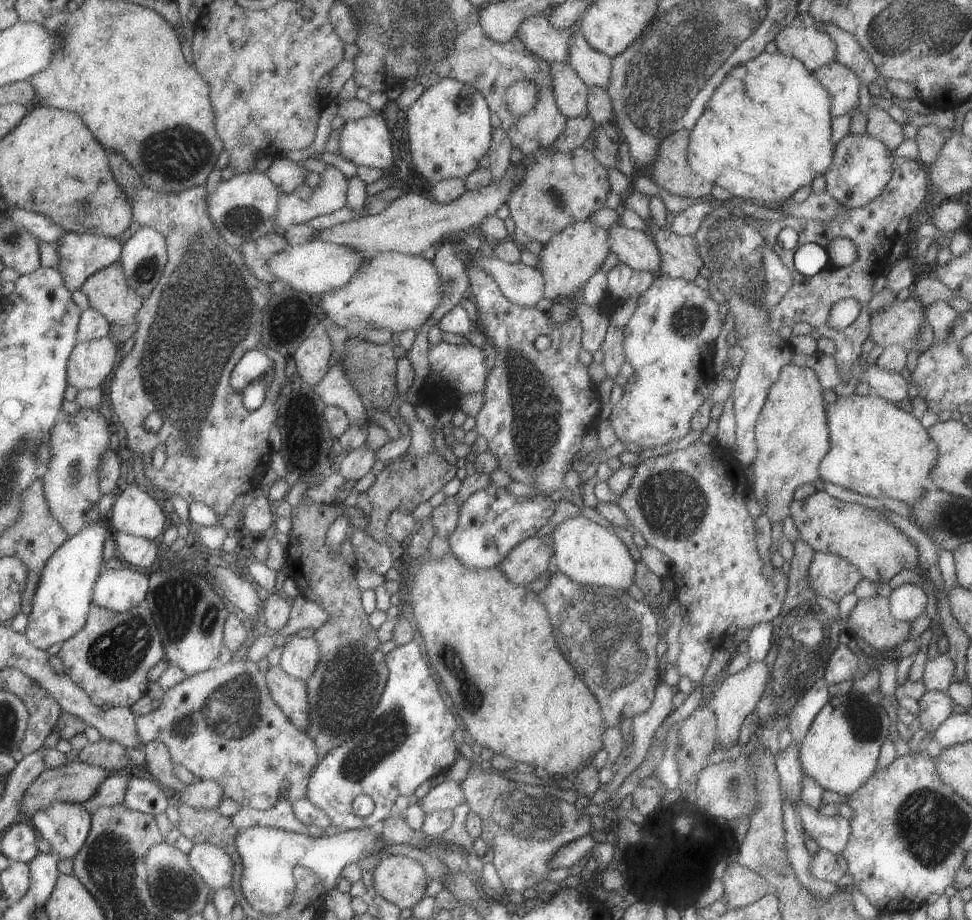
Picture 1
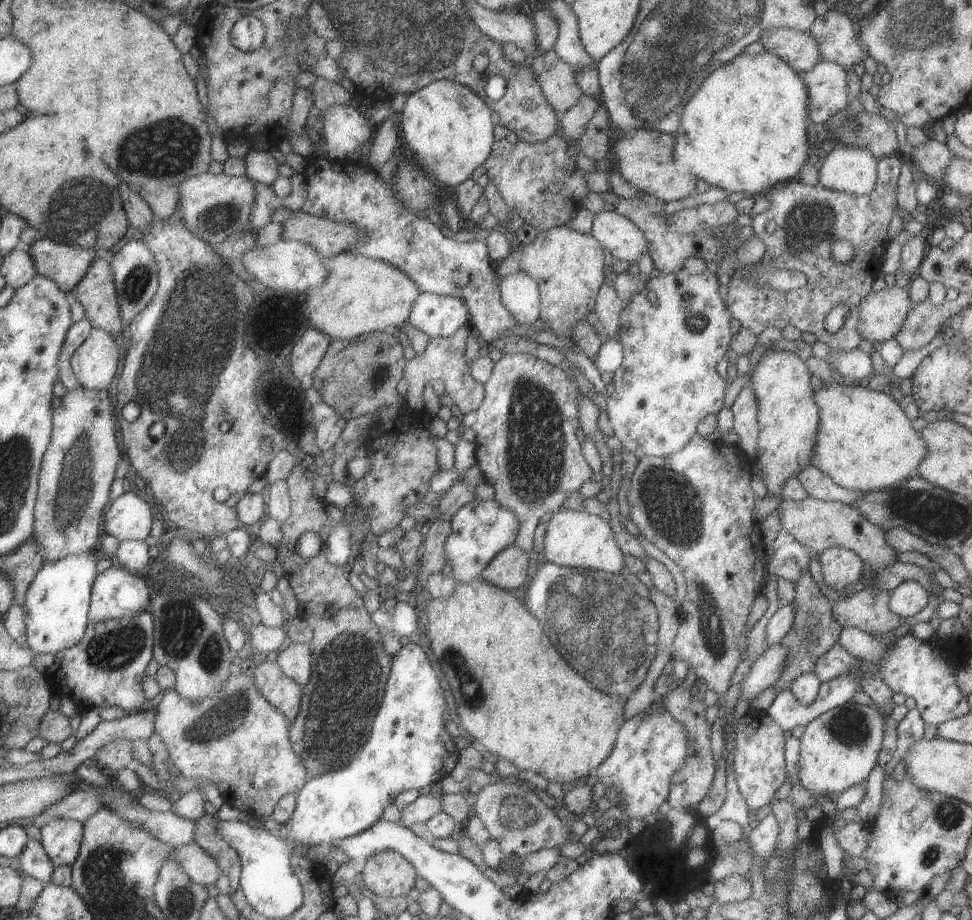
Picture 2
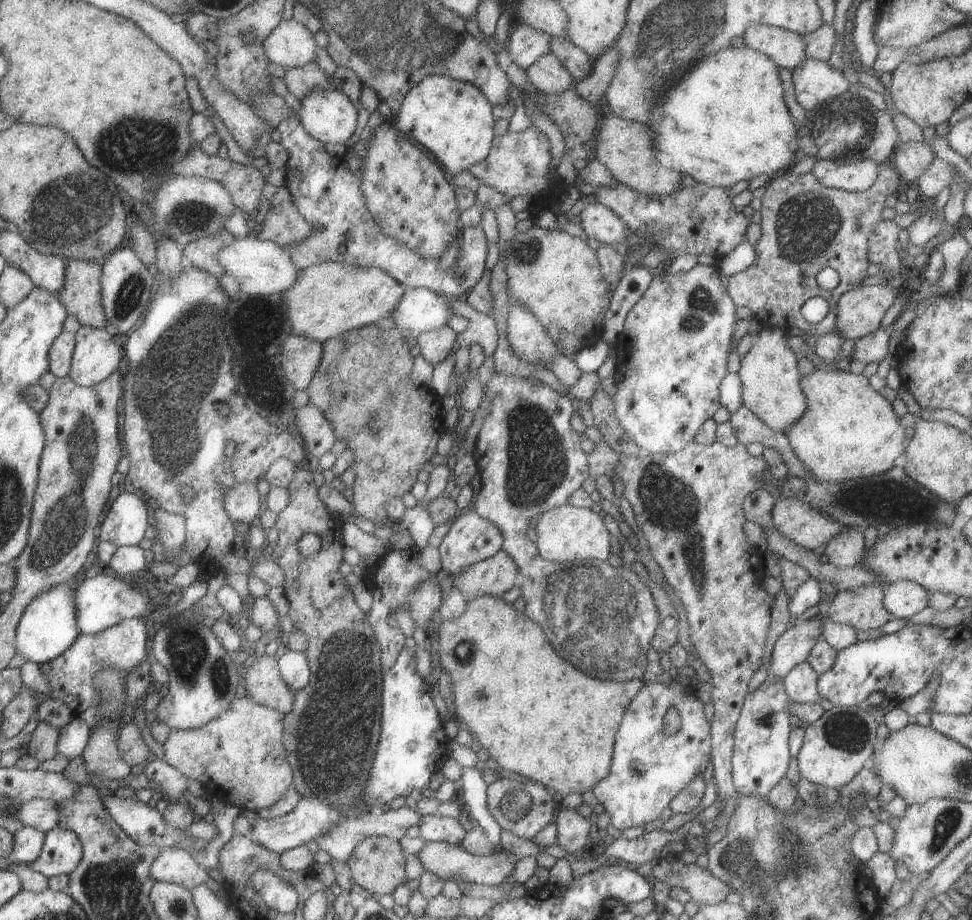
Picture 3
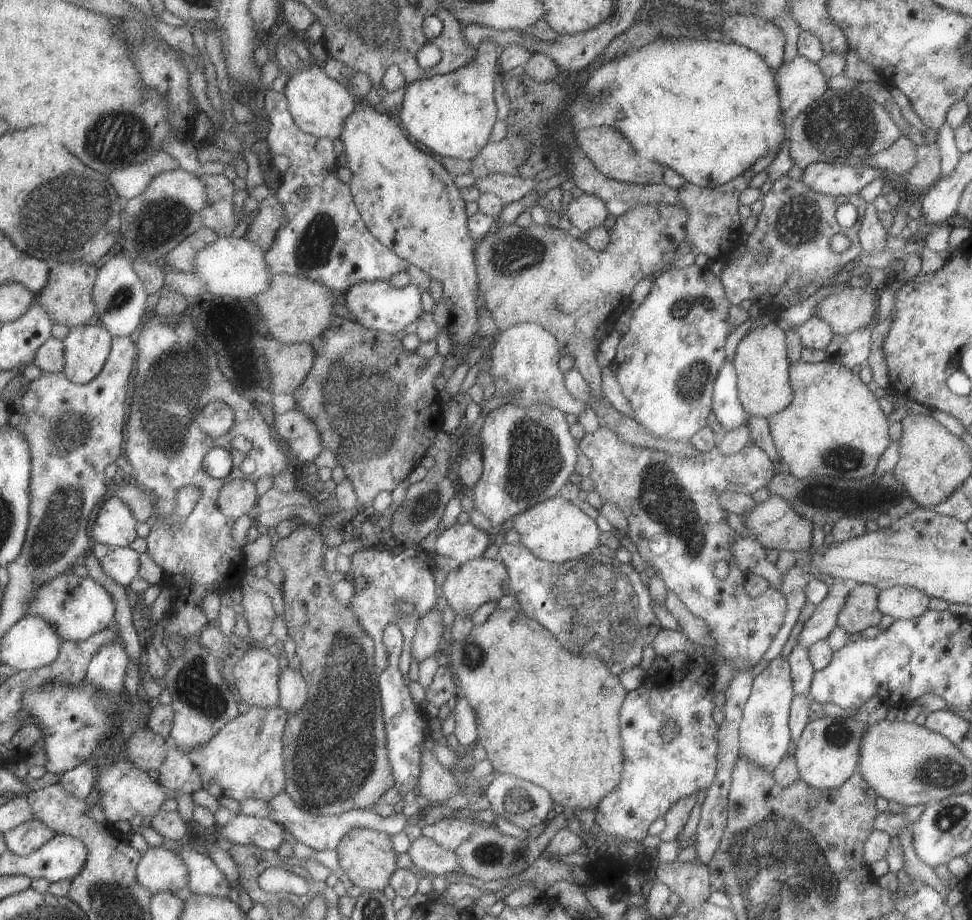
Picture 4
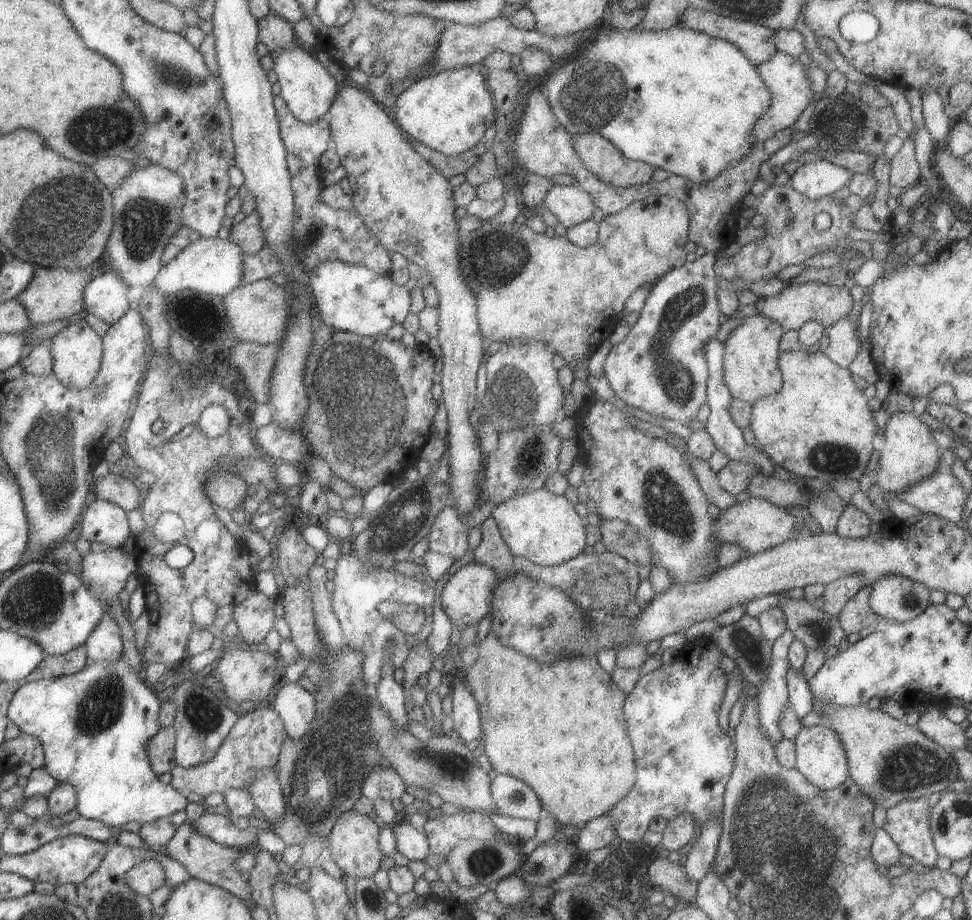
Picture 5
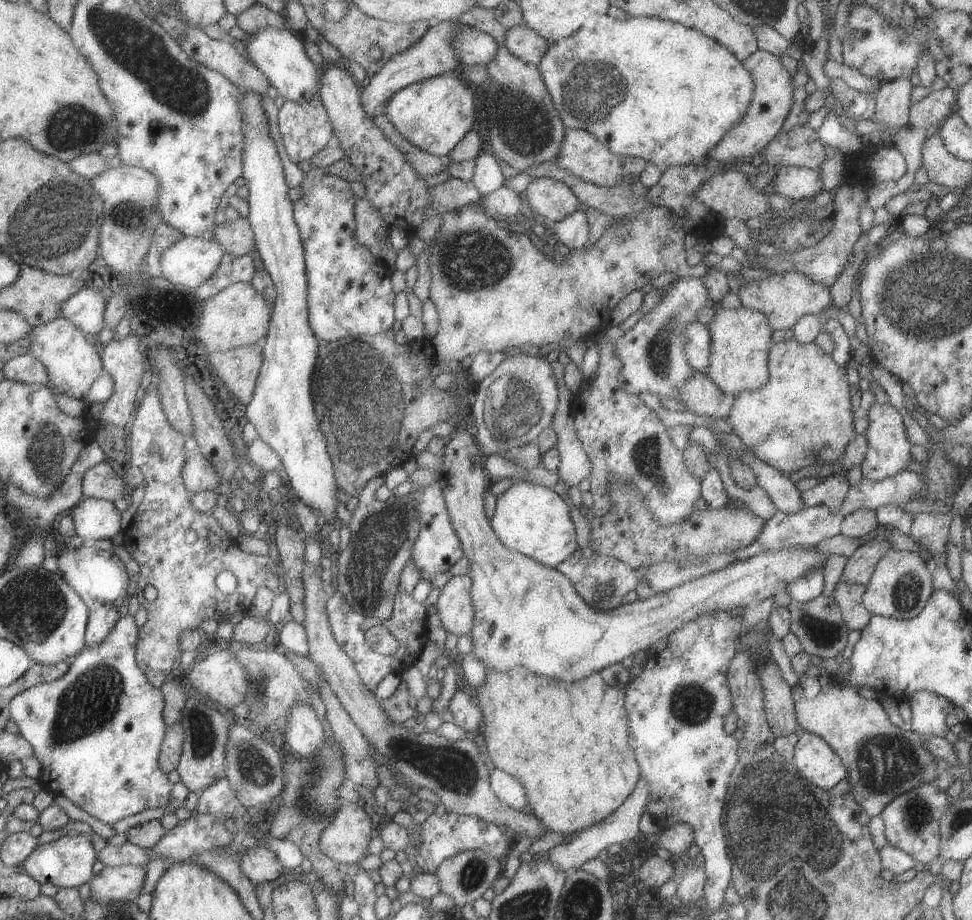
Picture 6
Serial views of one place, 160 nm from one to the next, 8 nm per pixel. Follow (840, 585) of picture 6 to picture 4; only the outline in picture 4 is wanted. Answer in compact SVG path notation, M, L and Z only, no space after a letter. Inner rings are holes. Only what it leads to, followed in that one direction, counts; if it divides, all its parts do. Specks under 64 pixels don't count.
M857 583L845 596L845 603L837 612L836 626L849 635L877 626L884 616L877 610L879 592L875 586Z

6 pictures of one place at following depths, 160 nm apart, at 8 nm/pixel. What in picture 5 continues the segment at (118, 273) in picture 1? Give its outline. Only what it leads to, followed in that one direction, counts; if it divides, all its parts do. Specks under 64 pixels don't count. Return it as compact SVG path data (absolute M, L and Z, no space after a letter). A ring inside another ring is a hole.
M37 267L36 279L18 298L28 309L32 325L49 324L57 320L71 321L86 316L85 290L94 277L95 274L89 274L89 270L81 270L81 268L71 271L65 268Z

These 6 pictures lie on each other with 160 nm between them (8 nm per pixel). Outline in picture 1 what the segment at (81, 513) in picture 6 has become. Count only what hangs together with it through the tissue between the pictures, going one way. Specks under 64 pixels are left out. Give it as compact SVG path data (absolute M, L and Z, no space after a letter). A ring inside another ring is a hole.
M139 484L127 486L123 492L117 493L115 503L111 510L111 522L113 530L116 532L127 533L159 542L165 531L165 523L167 522L165 510L161 508L161 504L157 500L153 500L145 490L141 490L141 485Z

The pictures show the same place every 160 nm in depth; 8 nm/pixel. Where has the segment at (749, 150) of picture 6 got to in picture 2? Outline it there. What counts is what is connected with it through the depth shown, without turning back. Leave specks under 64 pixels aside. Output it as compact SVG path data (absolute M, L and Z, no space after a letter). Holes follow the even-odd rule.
M821 59L810 70L799 73L799 77L809 94L809 120L816 126L827 122L833 114L847 107L851 98L846 69L839 64Z

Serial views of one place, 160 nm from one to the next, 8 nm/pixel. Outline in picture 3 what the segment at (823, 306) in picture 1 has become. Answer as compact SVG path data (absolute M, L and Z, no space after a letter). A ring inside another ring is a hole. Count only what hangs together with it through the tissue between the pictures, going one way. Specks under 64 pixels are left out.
M892 163L879 164L879 172L874 184L865 191L843 191L823 187L813 174L795 176L788 171L772 176L764 185L765 191L760 198L760 238L754 246L755 262L745 270L728 277L726 292L735 307L745 307L762 326L776 326L784 331L795 326L806 335L815 338L823 334L838 334L835 324L835 310L838 299L858 286L867 276L867 238L877 222L881 222L880 213L886 207L885 199L891 194L896 195L901 176ZM829 267L839 275L839 284L833 290L823 290L817 285L816 274L820 269ZM811 296L823 298L828 303L829 312L819 324L809 324L799 314L803 302Z

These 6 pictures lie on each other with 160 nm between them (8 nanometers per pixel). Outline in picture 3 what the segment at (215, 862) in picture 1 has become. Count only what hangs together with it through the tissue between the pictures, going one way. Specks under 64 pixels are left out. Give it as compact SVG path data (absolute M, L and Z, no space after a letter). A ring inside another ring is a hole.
M162 848L161 856L152 866L153 878L189 889L205 884L212 872L197 864L191 853L190 848Z

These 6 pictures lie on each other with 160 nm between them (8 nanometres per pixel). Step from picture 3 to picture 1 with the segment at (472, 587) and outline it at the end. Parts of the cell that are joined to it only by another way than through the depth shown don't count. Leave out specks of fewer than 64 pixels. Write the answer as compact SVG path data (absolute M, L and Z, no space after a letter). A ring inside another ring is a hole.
M544 537L522 540L500 560L499 570L513 584L525 586L545 570L551 570L552 545L546 546Z

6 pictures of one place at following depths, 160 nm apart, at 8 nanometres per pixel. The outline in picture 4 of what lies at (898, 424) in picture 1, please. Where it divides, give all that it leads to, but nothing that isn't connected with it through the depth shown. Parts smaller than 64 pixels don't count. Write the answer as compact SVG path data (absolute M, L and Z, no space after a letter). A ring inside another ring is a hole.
M828 359L817 364L798 361L789 366L789 384L793 390L793 400L781 412L769 416L766 422L769 424L771 440L774 440L775 451L792 477L858 480L872 476L879 458L890 444L888 428L891 423L881 412L877 398L859 380L859 376Z

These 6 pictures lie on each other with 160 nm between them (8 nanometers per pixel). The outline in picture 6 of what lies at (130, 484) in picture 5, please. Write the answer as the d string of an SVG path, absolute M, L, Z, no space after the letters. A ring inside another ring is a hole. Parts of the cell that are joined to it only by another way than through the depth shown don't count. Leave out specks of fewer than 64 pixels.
M102 462L85 472L85 498L100 498L115 502L121 497L129 497L129 487L123 478L119 478L111 464Z

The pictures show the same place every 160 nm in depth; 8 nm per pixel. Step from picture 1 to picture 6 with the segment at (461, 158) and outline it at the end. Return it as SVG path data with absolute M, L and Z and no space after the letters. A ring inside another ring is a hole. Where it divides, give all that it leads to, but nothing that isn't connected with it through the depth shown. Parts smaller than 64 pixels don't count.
M443 73L394 92L381 107L389 122L413 146L436 157L447 157L473 122L471 87L457 73Z

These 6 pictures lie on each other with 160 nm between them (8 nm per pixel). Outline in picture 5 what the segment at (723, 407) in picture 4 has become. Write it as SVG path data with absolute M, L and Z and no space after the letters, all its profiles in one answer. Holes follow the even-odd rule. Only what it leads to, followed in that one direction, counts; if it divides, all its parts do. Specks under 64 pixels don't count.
M716 338L710 340L703 348L705 354L705 360L707 360L708 376L706 382L706 404L709 407L709 417L705 424L705 431L711 436L711 441L716 450L725 452L729 460L737 460L737 462L749 462L752 466L757 466L760 473L765 476L773 475L774 465L770 462L770 459L757 447L749 446L745 444L743 440L742 430L737 427L737 424L731 420L729 416L729 406L731 406L732 397L729 395L729 390L723 382L723 346Z

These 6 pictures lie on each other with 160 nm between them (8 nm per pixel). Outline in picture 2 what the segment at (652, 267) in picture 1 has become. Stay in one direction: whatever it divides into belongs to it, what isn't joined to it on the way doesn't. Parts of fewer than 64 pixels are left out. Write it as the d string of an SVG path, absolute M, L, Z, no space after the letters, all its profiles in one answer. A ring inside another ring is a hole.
M614 210L595 214L590 234L595 236L600 247L607 250L612 258L629 264L634 260L638 262L649 250L643 232L631 220L620 216Z

